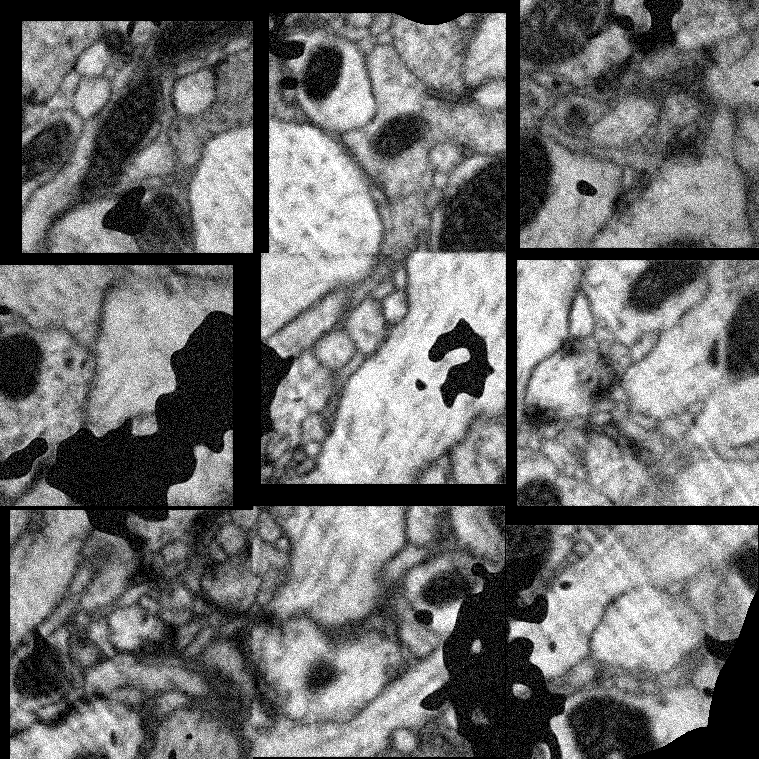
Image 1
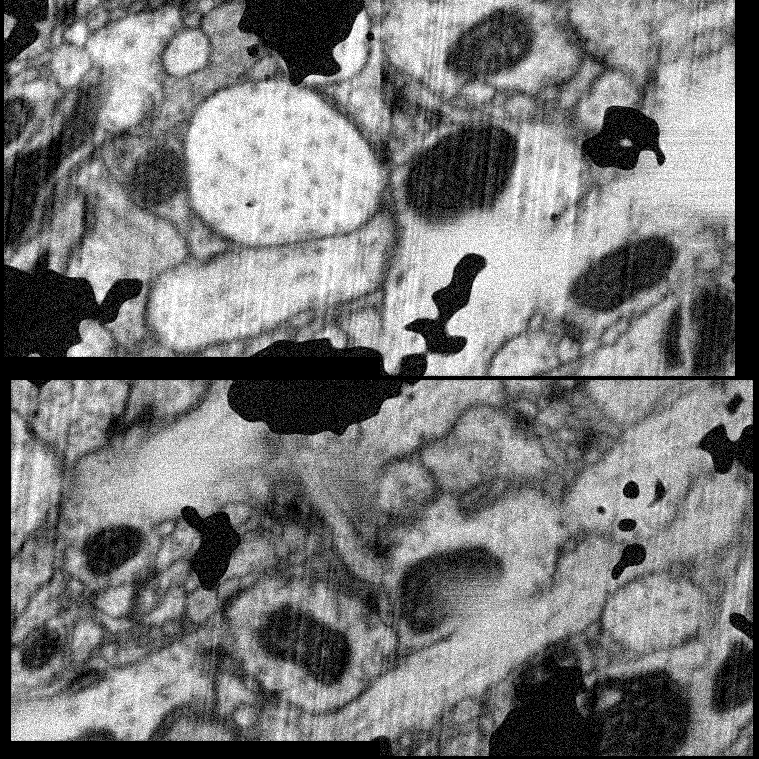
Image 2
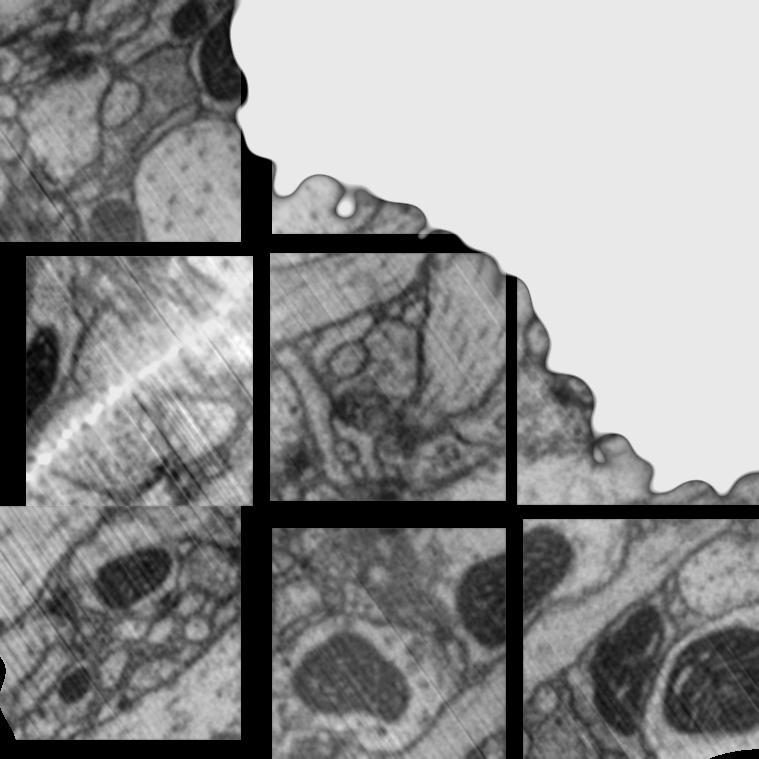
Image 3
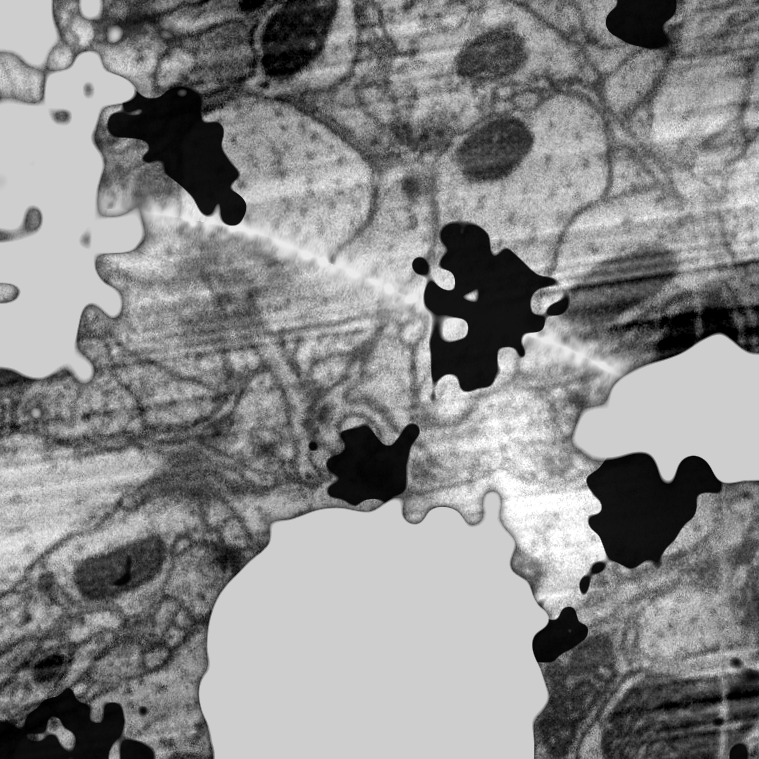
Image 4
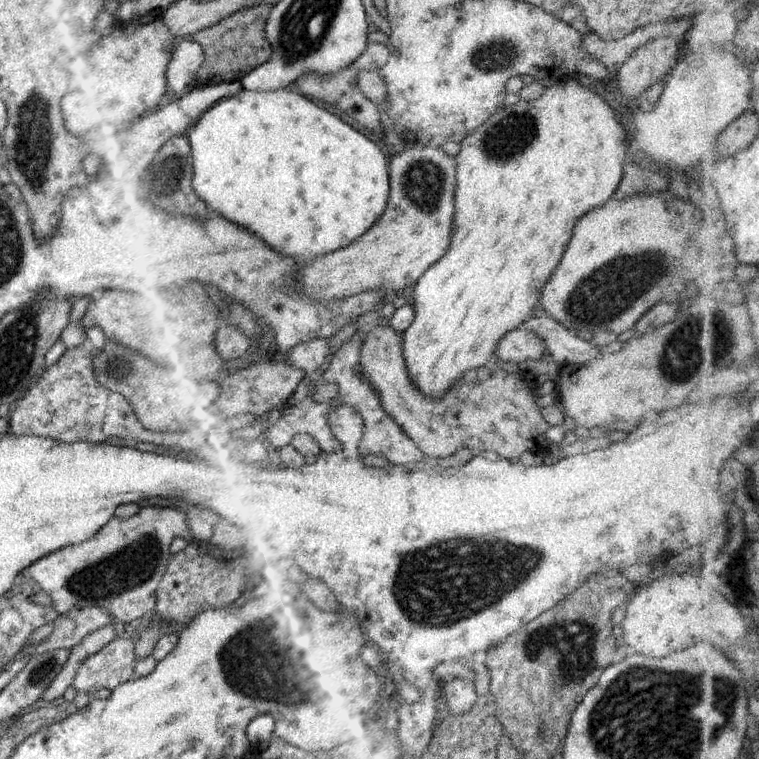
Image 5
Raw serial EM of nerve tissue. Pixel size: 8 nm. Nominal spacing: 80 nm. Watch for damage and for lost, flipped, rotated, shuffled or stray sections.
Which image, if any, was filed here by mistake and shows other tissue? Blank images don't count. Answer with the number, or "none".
none

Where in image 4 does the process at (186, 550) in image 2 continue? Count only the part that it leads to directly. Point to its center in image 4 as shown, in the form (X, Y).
(203, 579)

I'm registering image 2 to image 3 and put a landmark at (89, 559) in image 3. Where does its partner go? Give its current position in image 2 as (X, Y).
(75, 525)

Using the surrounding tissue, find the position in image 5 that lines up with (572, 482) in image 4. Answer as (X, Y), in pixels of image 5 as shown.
(556, 469)

